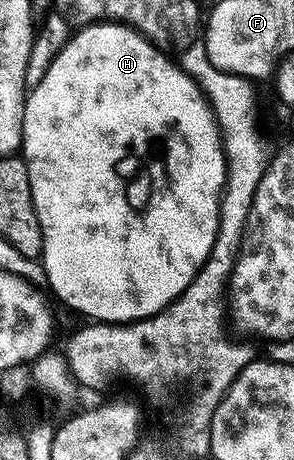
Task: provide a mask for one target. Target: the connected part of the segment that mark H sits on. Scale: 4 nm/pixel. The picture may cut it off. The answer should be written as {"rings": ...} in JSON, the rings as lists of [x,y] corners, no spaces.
{"rings":[[[102,22],[99,24],[87,24],[80,30],[74,31],[69,40],[58,52],[58,56],[49,64],[48,70],[41,76],[41,80],[32,85],[31,91],[25,97],[25,113],[23,114],[22,145],[23,156],[27,161],[29,170],[29,181],[31,182],[31,198],[35,206],[35,214],[39,218],[39,226],[43,234],[43,246],[41,247],[41,264],[45,267],[47,288],[50,293],[54,292],[63,303],[69,308],[74,308],[77,312],[89,316],[90,321],[104,322],[107,324],[131,324],[135,320],[146,320],[149,316],[154,316],[156,312],[162,312],[199,274],[203,262],[207,262],[207,254],[211,254],[211,246],[215,246],[215,234],[219,230],[219,206],[221,205],[221,191],[225,188],[225,147],[221,145],[221,132],[217,129],[217,119],[213,117],[213,111],[209,109],[209,104],[205,100],[205,95],[201,93],[201,87],[189,77],[181,68],[180,63],[173,64],[168,55],[157,48],[151,41],[146,40],[140,32],[129,27],[128,24],[116,22]]]}

